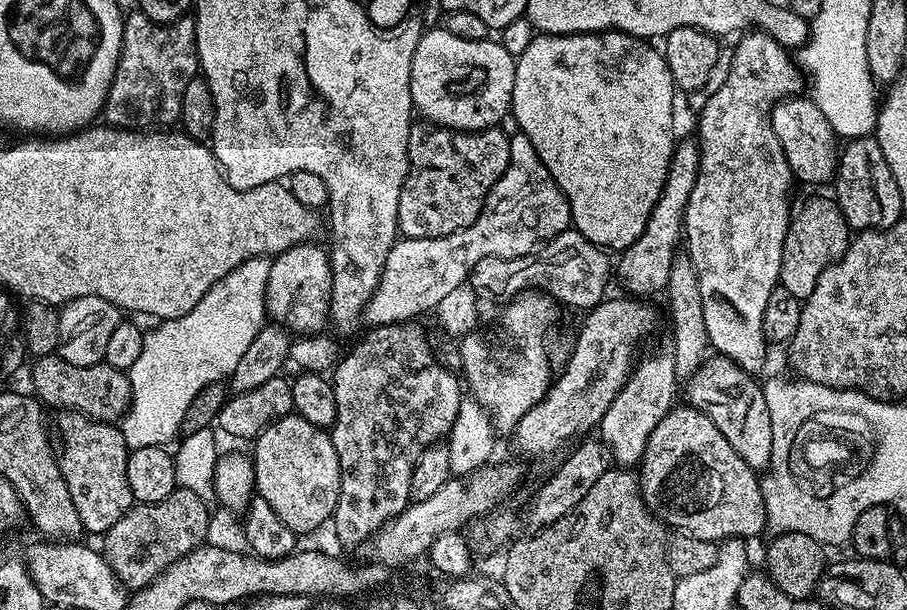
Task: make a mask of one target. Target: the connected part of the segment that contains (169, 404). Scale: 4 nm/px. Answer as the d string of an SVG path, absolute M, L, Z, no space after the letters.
M251 256L243 260L226 278L222 278L190 310L190 314L182 314L182 318L159 321L157 328L148 328L142 342L142 355L138 362L127 371L128 381L132 387L132 404L118 427L128 443L129 449L142 446L168 446L171 440L181 435L182 418L186 418L186 409L194 402L194 394L207 384L218 384L229 379L234 366L241 361L242 354L254 341L254 336L266 324L264 295L266 282L270 278L272 260L266 256Z

